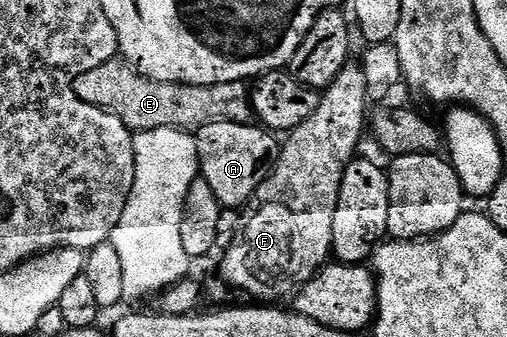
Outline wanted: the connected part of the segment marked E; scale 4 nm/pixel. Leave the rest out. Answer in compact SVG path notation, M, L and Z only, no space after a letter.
M108 59L95 69L87 69L75 77L73 91L87 105L101 107L107 113L119 117L131 132L151 129L179 129L195 133L200 127L216 123L249 123L254 118L249 100L250 88L245 83L223 85L183 85L155 81L143 77L124 59Z

